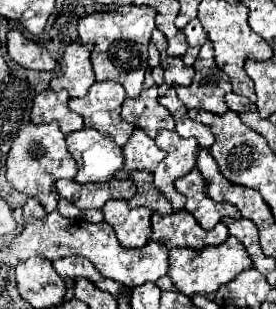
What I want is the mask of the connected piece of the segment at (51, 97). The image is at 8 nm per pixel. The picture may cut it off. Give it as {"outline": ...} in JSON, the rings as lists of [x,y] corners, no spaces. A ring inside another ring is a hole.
{"outline":[[[43,91],[35,97],[35,103],[33,103],[33,109],[31,109],[31,123],[51,123],[51,121],[57,121],[59,123],[59,129],[69,135],[73,131],[79,131],[83,129],[83,121],[77,113],[73,113],[69,107],[67,107],[67,101],[69,101],[69,95],[65,91]]]}

